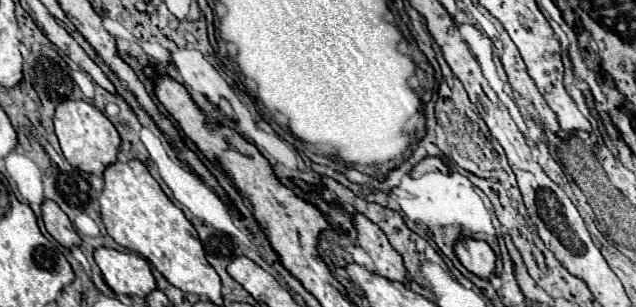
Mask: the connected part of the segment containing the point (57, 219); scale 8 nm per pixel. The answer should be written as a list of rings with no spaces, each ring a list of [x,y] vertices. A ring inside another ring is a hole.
[[[51,199],[43,201],[41,217],[43,217],[45,229],[63,247],[71,247],[71,245],[79,245],[81,243],[81,239],[79,239],[79,235],[77,235],[77,231],[73,227],[73,223],[71,223],[71,219],[59,209],[59,205],[55,201],[51,201]]]

